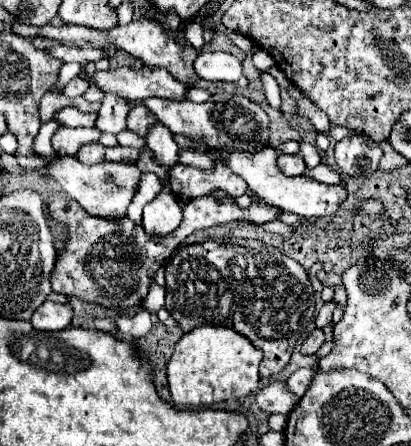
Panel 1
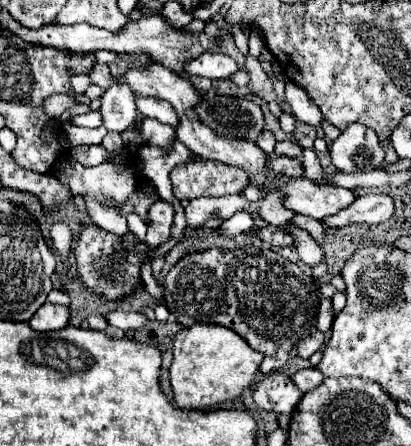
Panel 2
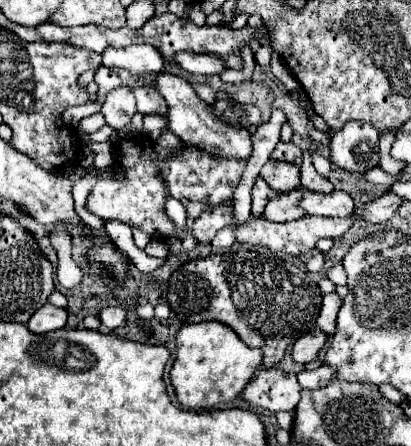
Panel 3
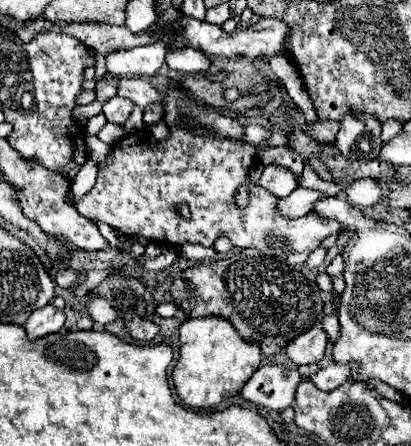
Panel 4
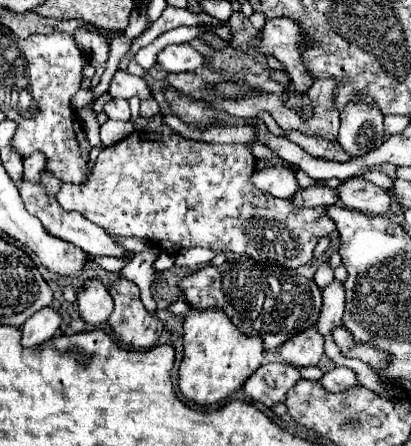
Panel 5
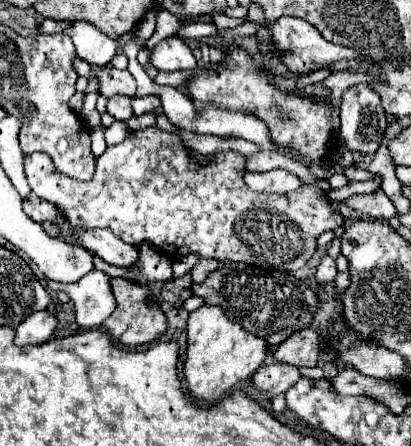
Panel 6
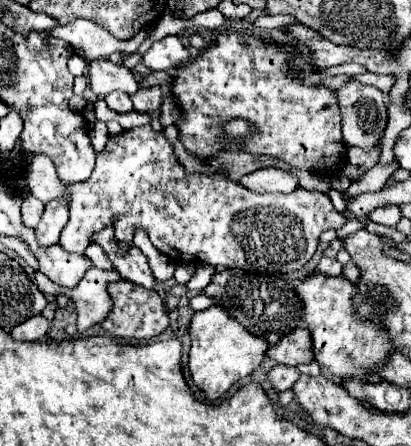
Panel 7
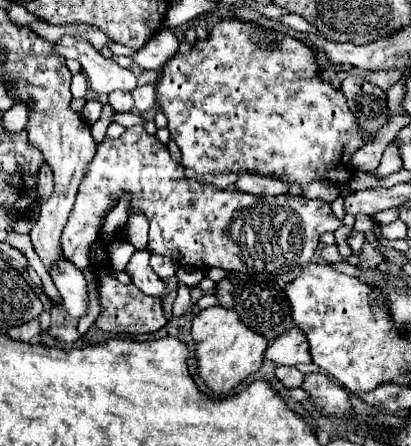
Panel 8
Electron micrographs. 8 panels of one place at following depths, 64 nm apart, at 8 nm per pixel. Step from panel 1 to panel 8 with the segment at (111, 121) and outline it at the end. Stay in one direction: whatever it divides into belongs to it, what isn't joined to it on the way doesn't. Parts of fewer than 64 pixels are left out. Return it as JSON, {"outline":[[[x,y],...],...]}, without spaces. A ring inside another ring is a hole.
{"outline":[[[112,92],[108,94],[108,104],[116,110],[116,112],[130,112],[134,110],[134,100],[128,92]]]}

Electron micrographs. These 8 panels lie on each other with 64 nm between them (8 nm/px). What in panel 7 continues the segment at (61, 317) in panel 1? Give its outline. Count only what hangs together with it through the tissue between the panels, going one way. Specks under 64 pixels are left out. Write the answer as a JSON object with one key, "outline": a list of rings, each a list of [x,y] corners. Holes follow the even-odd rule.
{"outline":[[[36,314],[28,318],[24,324],[16,326],[10,334],[18,342],[38,342],[38,340],[46,340],[50,328],[52,328],[52,320],[44,318],[42,314]]]}

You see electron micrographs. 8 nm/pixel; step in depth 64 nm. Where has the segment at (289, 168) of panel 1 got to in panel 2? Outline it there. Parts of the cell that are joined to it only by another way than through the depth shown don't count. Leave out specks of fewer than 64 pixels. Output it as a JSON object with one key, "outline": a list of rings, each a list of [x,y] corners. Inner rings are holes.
{"outline":[[[272,154],[268,168],[272,172],[284,174],[284,176],[302,176],[304,174],[300,158],[288,158],[288,156],[278,156],[278,154]]]}

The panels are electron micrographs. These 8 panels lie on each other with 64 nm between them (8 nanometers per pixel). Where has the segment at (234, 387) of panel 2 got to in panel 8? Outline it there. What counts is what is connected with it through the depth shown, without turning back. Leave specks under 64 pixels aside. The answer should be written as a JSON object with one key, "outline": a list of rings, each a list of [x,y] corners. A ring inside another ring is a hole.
{"outline":[[[222,306],[206,308],[194,316],[192,340],[194,340],[198,376],[216,396],[228,394],[234,386],[238,386],[250,374],[258,372],[264,360],[264,350],[268,346],[268,340],[264,340],[264,336],[246,328],[236,316],[236,312],[226,310]]]}

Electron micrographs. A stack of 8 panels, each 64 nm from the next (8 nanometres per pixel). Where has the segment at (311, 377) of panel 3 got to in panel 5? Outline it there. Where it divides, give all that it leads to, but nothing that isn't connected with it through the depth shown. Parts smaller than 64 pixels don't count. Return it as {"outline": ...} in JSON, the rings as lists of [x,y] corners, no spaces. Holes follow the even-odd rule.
{"outline":[[[336,366],[334,370],[324,372],[324,376],[318,382],[328,392],[342,392],[344,388],[350,388],[350,386],[358,384],[356,374],[350,368],[344,368],[344,366]]]}

